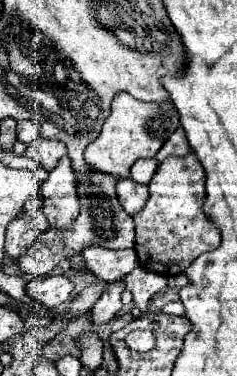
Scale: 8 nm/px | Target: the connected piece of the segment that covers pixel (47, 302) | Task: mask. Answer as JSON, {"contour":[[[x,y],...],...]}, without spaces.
{"contour":[[[36,277],[26,285],[26,293],[42,307],[62,307],[74,295],[74,285],[66,277]]]}

